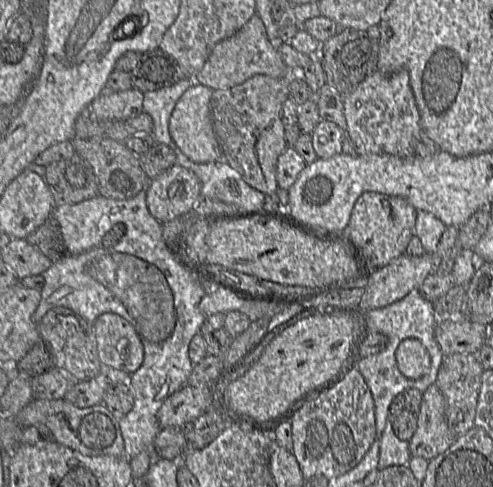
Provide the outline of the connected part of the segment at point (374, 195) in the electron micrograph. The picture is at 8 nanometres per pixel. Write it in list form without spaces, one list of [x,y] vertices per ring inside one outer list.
[[[363,192],[356,200],[346,228],[354,248],[357,250],[365,272],[380,268],[405,252],[415,234],[417,210],[404,198],[379,192]]]

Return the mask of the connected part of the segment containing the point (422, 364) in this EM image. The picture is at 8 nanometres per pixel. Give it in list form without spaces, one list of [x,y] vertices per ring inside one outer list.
[[[416,338],[401,341],[396,350],[399,371],[407,378],[419,379],[430,370],[431,358],[425,346]]]

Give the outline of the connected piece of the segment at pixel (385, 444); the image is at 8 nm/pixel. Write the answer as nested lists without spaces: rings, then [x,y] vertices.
[[[389,416],[381,436],[377,469],[381,471],[389,466],[408,466],[409,460],[409,443],[394,434],[392,416]]]

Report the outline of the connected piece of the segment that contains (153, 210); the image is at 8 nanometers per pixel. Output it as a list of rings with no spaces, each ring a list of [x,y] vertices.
[[[175,164],[150,180],[146,188],[148,210],[160,223],[187,216],[201,200],[201,188],[194,172]]]

